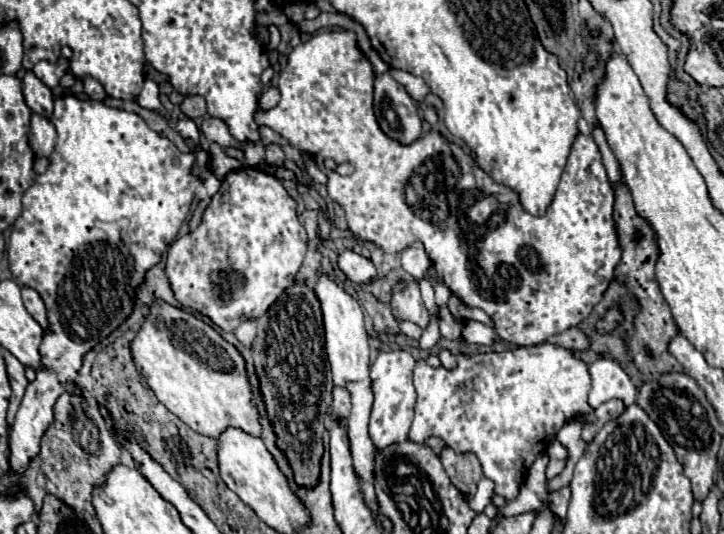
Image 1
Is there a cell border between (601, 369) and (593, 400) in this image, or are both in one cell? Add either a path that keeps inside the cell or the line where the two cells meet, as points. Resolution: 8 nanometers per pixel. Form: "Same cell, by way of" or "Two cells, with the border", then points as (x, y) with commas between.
Same cell, by way of (599, 385)

